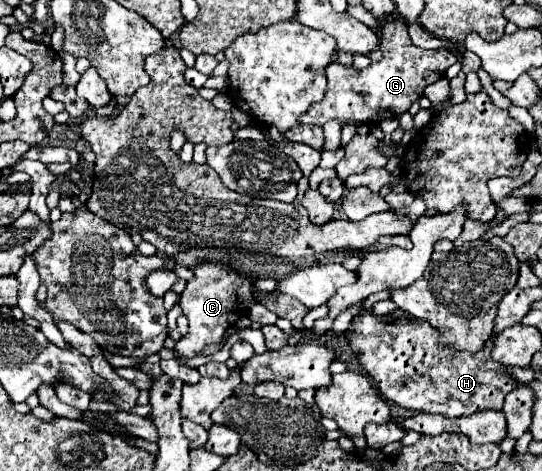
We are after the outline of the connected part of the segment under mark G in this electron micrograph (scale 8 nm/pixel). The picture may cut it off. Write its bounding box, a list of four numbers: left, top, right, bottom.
[302,20,456,126]

